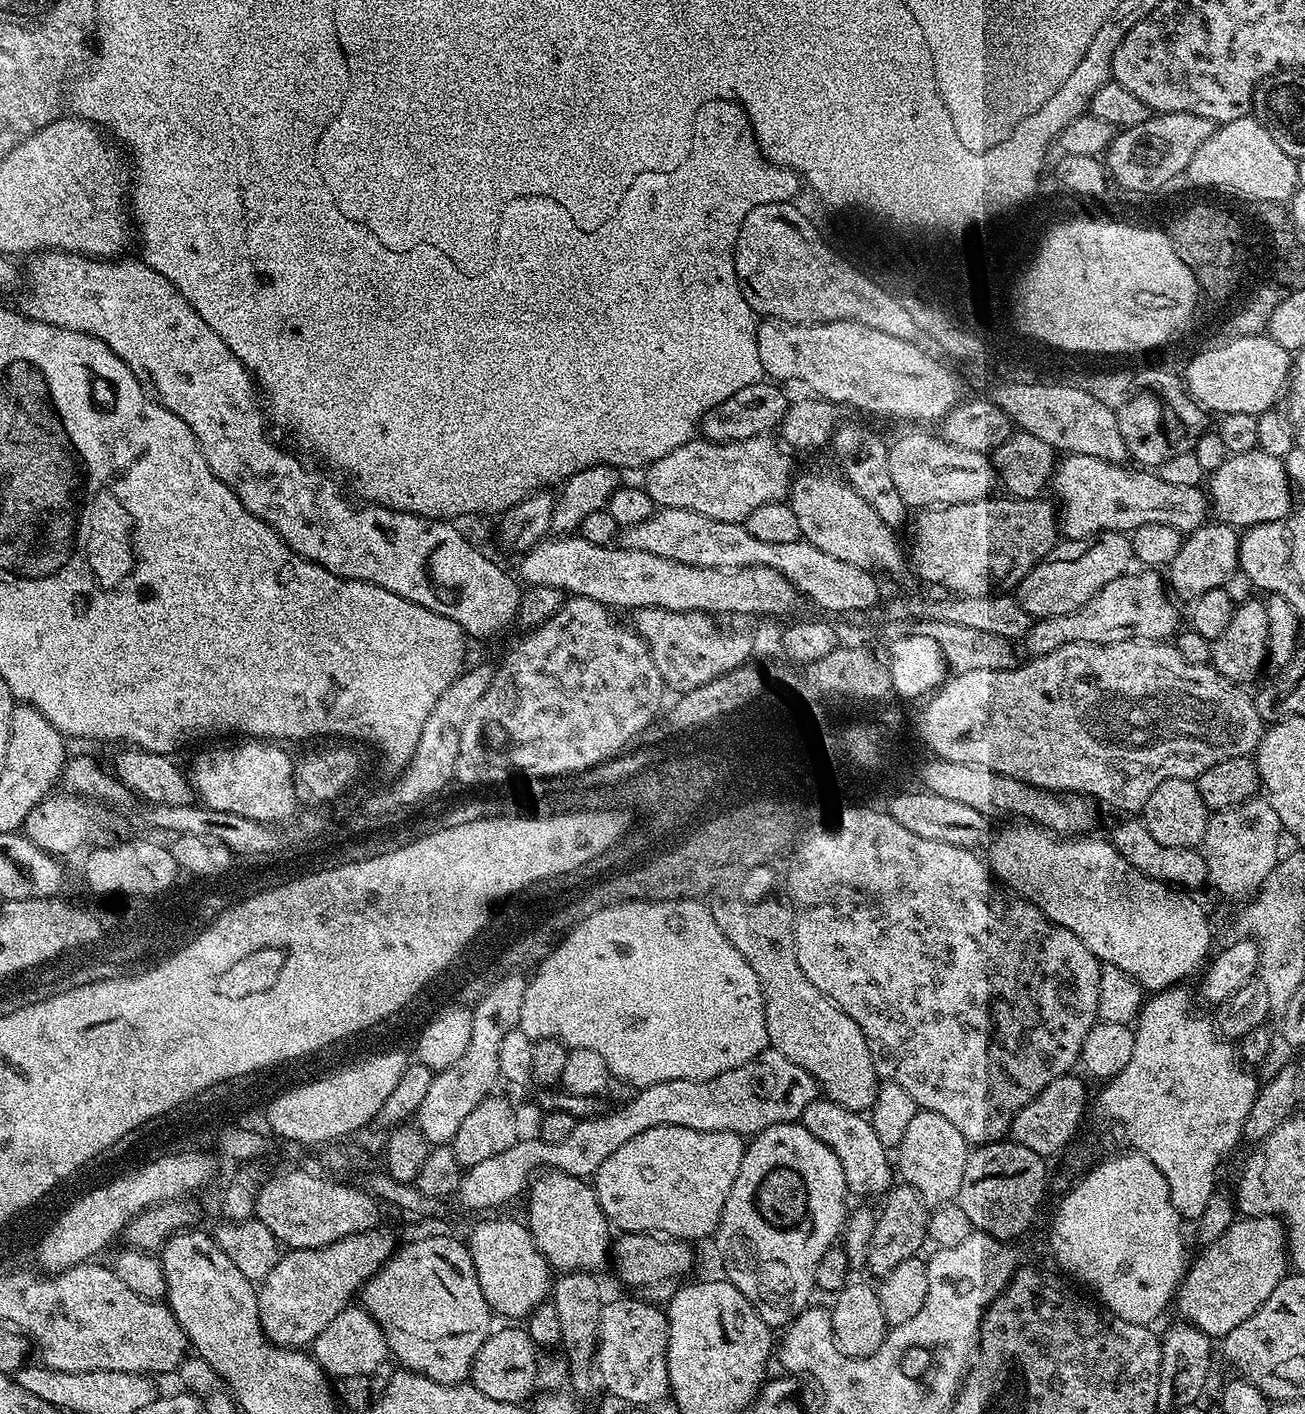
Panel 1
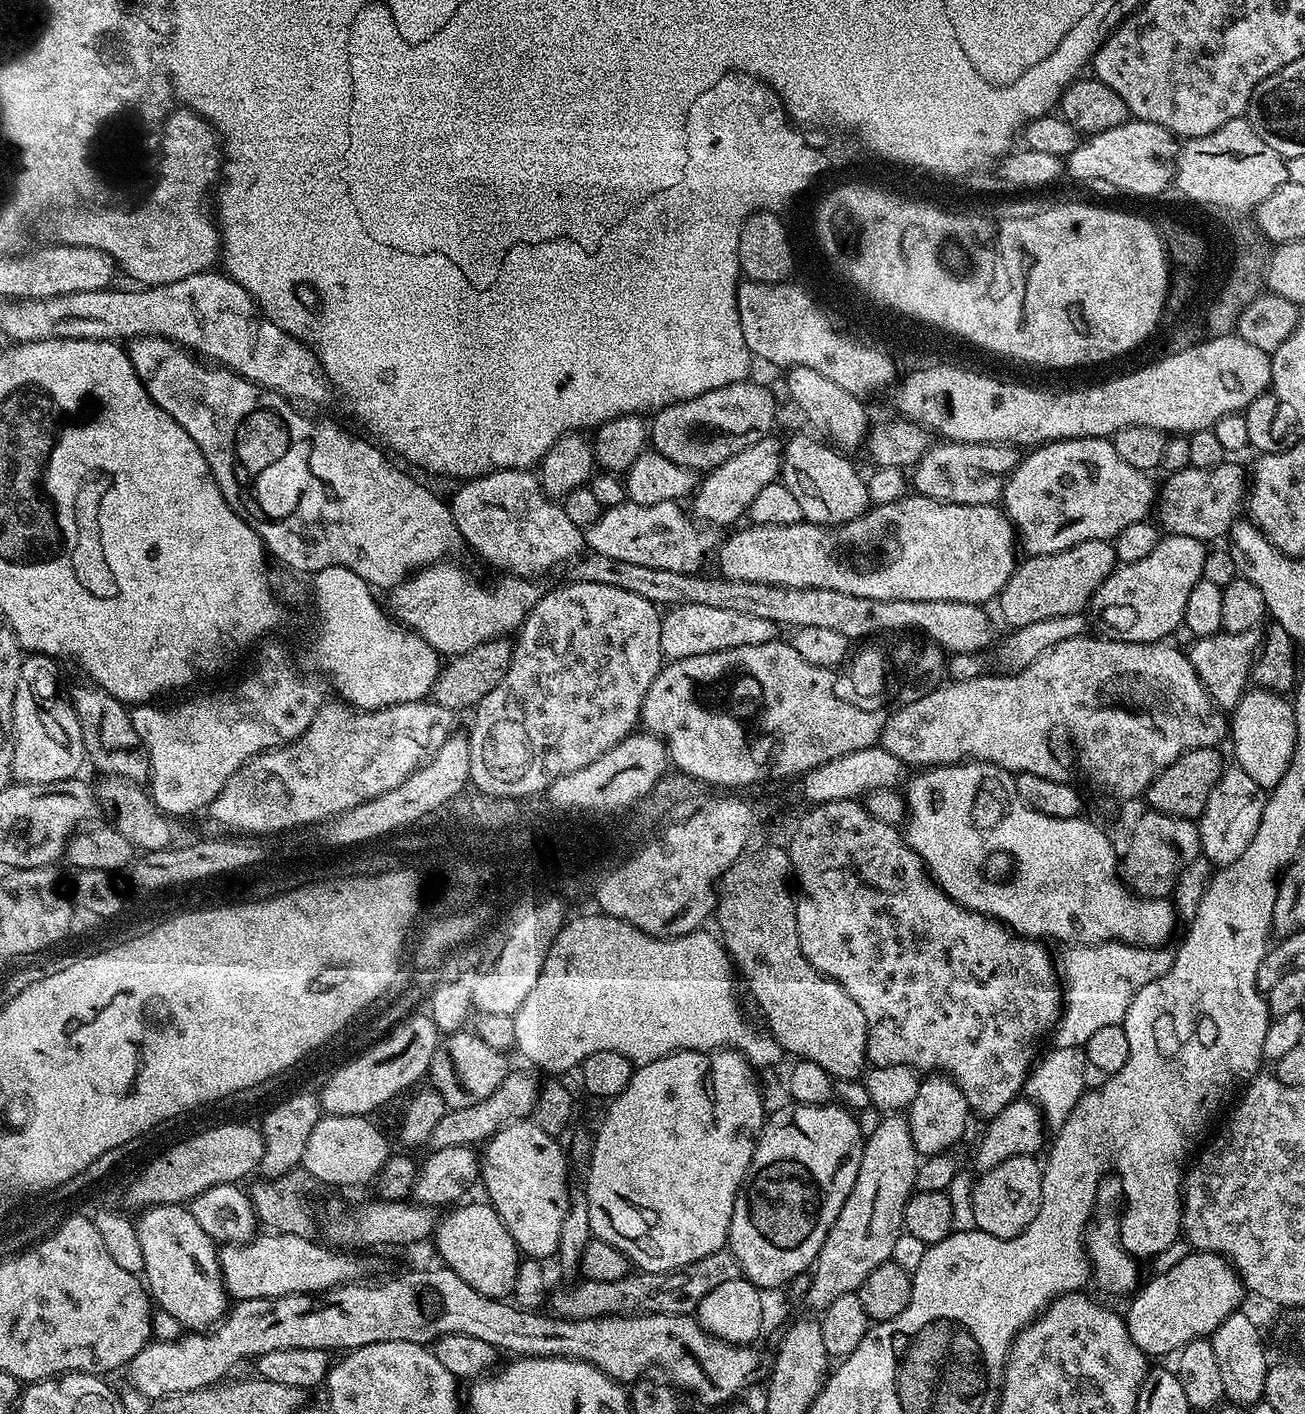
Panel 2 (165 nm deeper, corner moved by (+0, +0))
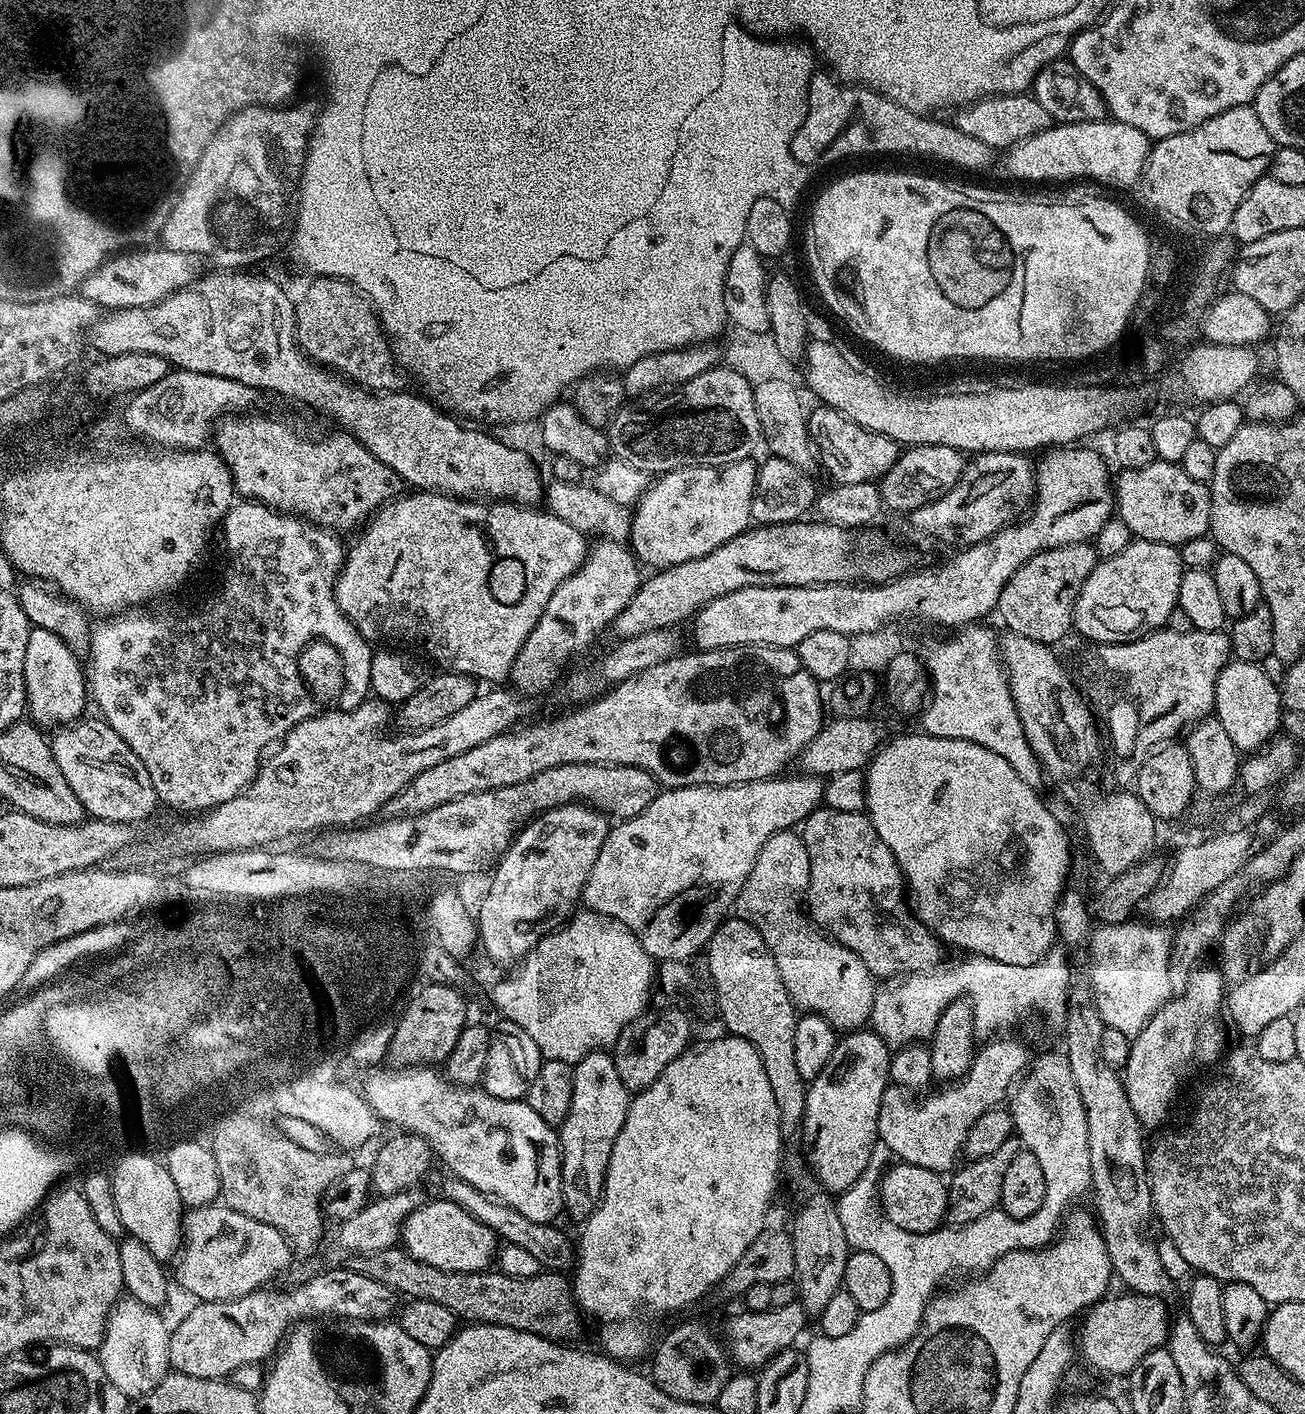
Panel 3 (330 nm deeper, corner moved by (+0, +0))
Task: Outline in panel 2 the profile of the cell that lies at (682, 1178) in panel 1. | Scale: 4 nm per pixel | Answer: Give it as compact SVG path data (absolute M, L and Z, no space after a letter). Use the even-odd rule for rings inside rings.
M717 1050L715 1052L672 1052L663 1060L643 1065L642 1070L632 1073L632 1080L618 1095L611 1097L608 1113L596 1132L596 1141L592 1144L592 1158L588 1162L588 1182L583 1183L584 1193L590 1210L590 1230L593 1237L610 1246L614 1246L627 1258L629 1265L642 1272L672 1272L675 1268L698 1262L706 1254L721 1251L727 1245L730 1218L734 1214L734 1202L740 1193L740 1186L748 1175L748 1167L754 1158L756 1142L764 1128L766 1111L764 1100L760 1097L760 1088L752 1081L753 1065L741 1052L735 1050Z

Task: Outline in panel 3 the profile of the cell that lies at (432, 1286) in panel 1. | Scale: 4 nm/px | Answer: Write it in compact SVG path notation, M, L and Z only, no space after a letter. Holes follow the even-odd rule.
M209 1206L206 1208L190 1208L184 1214L184 1238L182 1247L178 1253L176 1264L176 1276L174 1272L174 1280L180 1283L180 1288L184 1292L189 1292L196 1302L226 1302L227 1300L237 1300L251 1292L259 1292L271 1282L275 1276L280 1276L294 1261L294 1253L290 1245L286 1242L286 1238L278 1230L274 1230L274 1226L266 1226L266 1222L254 1222L254 1218L246 1218L246 1214L238 1214L234 1210L223 1206Z

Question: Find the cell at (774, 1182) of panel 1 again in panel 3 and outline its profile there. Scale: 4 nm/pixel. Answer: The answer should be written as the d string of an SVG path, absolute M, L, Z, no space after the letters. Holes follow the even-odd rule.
M857 1030L844 1034L837 1039L836 1049L826 1062L822 1074L808 1084L804 1121L800 1124L799 1143L804 1143L802 1155L806 1168L817 1184L829 1194L839 1194L854 1186L865 1175L868 1163L872 1160L872 1151L878 1148L877 1130L879 1126L879 1107L883 1092L890 1085L888 1061L890 1050L882 1038L871 1030Z

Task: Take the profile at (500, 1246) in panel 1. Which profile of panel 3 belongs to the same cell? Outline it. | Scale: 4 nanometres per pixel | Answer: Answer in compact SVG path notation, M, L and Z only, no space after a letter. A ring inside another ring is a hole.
M443 1198L429 1199L411 1212L404 1223L402 1247L418 1262L447 1272L482 1272L497 1259L498 1237L462 1206Z

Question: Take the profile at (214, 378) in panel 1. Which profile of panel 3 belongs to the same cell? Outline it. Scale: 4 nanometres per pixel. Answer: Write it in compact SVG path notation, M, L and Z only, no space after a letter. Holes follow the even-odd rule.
M229 414L223 420L217 423L214 429L214 448L226 462L226 466L232 475L232 487L235 495L240 498L247 498L249 501L257 504L265 504L267 508L273 508L276 512L283 512L290 516L303 518L310 524L319 524L333 533L348 532L351 528L359 529L368 523L385 504L396 499L405 491L406 485L398 474L394 474L394 470L390 470L390 466L386 466L378 458L374 458L374 454L370 454L370 450L366 450L366 446L362 446L355 438L348 435L343 430L333 431L333 436L328 436L325 440L307 440L304 436L299 436L294 429L288 424L283 424L280 420L275 420L272 416L252 416L253 414Z

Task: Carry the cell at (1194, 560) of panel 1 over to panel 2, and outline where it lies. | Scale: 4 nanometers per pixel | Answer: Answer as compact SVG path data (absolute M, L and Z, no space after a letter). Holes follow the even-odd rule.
M1165 535L1158 542L1158 546L1154 546L1150 554L1146 554L1146 558L1140 559L1139 562L1120 564L1115 572L1109 574L1106 582L1102 582L1102 586L1098 586L1098 590L1092 596L1090 612L1096 615L1097 622L1108 631L1105 633L1113 640L1154 644L1171 637L1175 628L1184 622L1190 590L1194 590L1196 583L1204 579L1208 551L1205 541L1198 538Z

